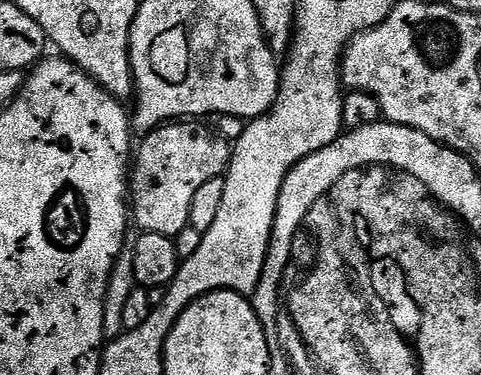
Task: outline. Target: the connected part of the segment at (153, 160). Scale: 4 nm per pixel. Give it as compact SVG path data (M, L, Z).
M172 121L150 133L144 134L143 144L138 144L133 155L133 170L129 175L129 207L133 219L139 222L140 232L161 233L174 237L190 221L190 202L197 189L213 178L222 176L231 163L232 144L226 143L215 131L202 127L199 121Z

